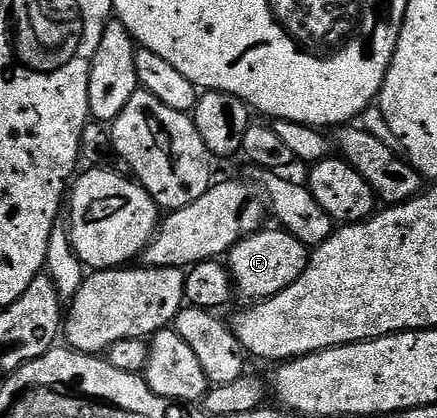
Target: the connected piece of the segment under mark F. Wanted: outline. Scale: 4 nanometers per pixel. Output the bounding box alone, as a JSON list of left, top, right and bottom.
[227,228,310,300]

